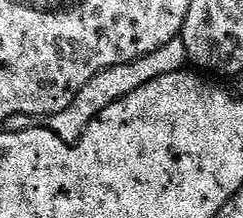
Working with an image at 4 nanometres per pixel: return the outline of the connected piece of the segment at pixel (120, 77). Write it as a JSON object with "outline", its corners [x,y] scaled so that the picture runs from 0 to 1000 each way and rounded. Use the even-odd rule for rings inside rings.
{"outline":[[[733,170],[700,183],[700,202],[667,202],[650,239],[617,239],[617,257],[584,257],[535,294],[486,294],[469,312],[436,312],[403,330],[403,349],[387,349],[387,367],[370,367],[370,385],[354,385],[354,404],[321,422],[321,440],[305,440],[305,463],[276,495],[255,495],[255,514],[198,537],[193,592],[214,596],[222,624],[239,624],[255,647],[305,661],[354,606],[362,573],[395,546],[403,514],[453,495],[453,477],[502,459],[502,440],[535,440],[535,422],[584,404],[584,385],[617,385],[617,367],[650,367],[650,349],[700,349],[700,330],[733,330],[774,298],[765,202],[753,170]]]}

